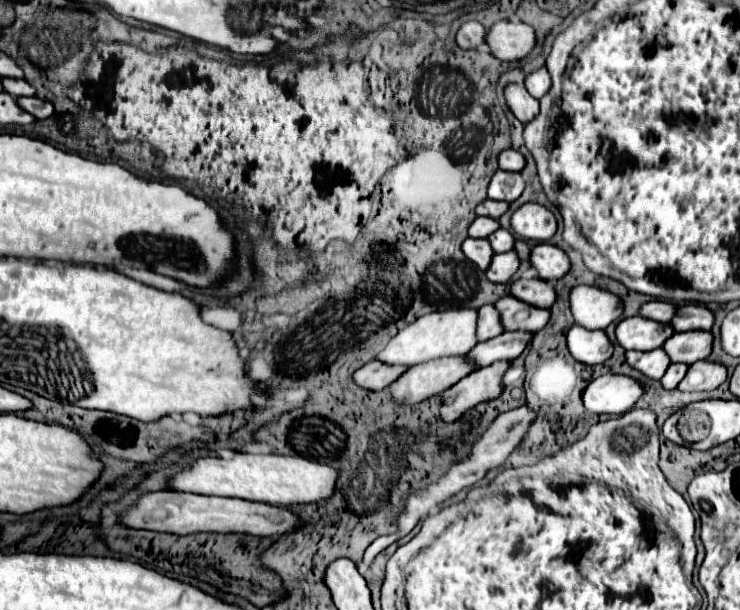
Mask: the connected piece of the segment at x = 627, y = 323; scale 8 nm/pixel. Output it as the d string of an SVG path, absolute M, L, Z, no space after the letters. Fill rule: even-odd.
M629 317L623 319L617 325L617 341L621 343L623 349L631 351L651 351L651 349L659 349L663 347L663 343L675 333L671 329L671 325L667 323L659 323L647 317Z

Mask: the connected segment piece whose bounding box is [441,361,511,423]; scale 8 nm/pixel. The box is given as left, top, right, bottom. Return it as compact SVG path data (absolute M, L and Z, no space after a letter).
M495 361L489 367L477 369L471 375L463 377L455 387L449 387L441 397L441 417L451 423L457 421L467 409L473 409L477 403L495 399L503 391L503 375L509 369L509 361Z

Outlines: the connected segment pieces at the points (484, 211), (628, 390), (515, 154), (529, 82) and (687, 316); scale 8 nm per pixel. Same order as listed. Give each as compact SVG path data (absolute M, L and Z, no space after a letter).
M487 199L487 201L483 201L483 203L477 205L477 215L487 215L487 217L493 217L493 219L499 219L507 209L509 209L507 201Z
M601 375L589 383L583 393L583 403L593 413L621 415L635 407L643 395L643 383L627 375Z
M505 149L499 155L499 167L503 171L523 171L525 157L519 151L515 151L515 149Z
M541 67L541 69L533 71L533 73L529 73L527 79L525 79L525 87L535 99L541 99L551 89L551 77L549 77L547 69Z
M683 305L677 309L677 317L671 321L675 331L693 331L703 329L709 331L715 323L715 315L703 305Z

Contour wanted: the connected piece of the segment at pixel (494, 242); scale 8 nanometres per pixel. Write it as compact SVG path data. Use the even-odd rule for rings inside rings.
M497 229L491 237L489 237L489 243L493 247L495 253L505 253L505 251L511 251L513 245L515 245L515 239L511 235L511 231L507 229Z

